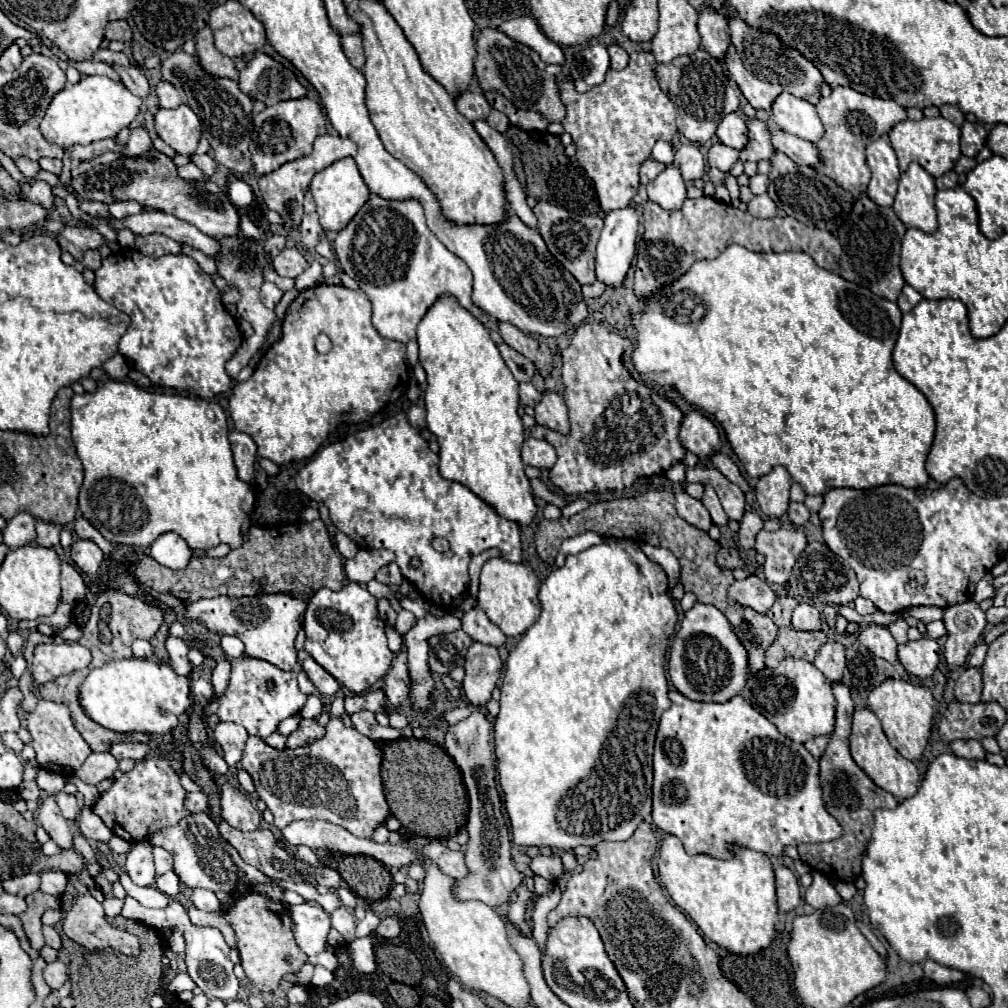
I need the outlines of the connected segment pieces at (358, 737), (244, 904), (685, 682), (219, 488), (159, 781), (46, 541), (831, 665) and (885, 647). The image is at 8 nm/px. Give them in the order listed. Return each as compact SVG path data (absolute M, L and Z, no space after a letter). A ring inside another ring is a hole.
M332 716L325 730L324 738L296 750L290 750L290 748L276 750L268 746L262 738L250 736L240 764L252 776L256 794L260 796L260 800L264 800L268 810L274 814L276 828L284 828L294 820L328 820L344 826L348 832L356 834L358 838L372 838L376 824L380 826L390 814L384 798L384 790L382 790L382 778L380 778L382 752L374 740L370 740L368 736L360 734L354 728L346 728L340 718Z
M248 892L234 900L226 916L236 932L238 952L240 952L246 978L258 990L270 994L274 988L278 988L284 974L300 970L300 966L306 962L306 954L298 948L292 936L292 920L280 902L274 902L268 896L256 892Z
M696 602L684 614L670 648L668 674L680 694L698 702L728 702L742 692L748 680L748 654L718 608Z
M104 380L94 392L72 396L70 432L84 466L78 508L110 542L148 548L160 534L176 532L194 550L210 550L222 542L230 544L230 548L242 544L240 526L254 509L256 489L236 476L228 442L228 420L220 404L190 398L188 394L142 390L124 380Z
M168 746L162 750L162 754L136 762L136 766L116 778L112 788L94 804L94 812L104 820L104 824L126 842L140 842L162 828L178 824L184 816L188 816L184 808L186 790L180 786L180 774L170 768L170 760L180 758L180 752L170 752Z
M38 520L36 522L36 542L40 546L58 546L60 544L60 526L52 522Z
M826 642L822 650L816 654L814 666L830 680L830 682L840 682L842 672L846 668L846 656L844 656L844 646L838 642Z
M876 624L864 628L864 630L860 632L860 642L862 642L872 654L888 660L890 664L896 664L896 662L898 662L898 656L896 656L898 644L896 644L896 640L892 638L892 634L890 634L888 628L876 626Z

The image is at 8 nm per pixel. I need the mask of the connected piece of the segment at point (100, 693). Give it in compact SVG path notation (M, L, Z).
M130 658L130 660L116 660L108 662L100 668L94 668L88 672L84 682L78 688L78 700L84 708L86 716L92 718L96 724L114 730L114 732L146 732L146 734L166 734L172 732L178 724L178 718L182 712L190 706L190 688L188 678L174 674L166 664L156 660L144 660L144 658Z

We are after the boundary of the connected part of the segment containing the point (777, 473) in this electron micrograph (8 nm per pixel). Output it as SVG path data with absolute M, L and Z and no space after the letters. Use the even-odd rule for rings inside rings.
M782 466L772 468L770 474L762 476L756 484L756 500L760 510L770 518L780 518L788 510L792 478Z

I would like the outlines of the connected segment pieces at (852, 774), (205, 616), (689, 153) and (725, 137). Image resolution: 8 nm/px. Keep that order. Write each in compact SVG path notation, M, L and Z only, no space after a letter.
M832 684L834 698L836 698L836 728L830 734L830 742L820 758L820 786L824 804L842 826L844 834L832 842L824 844L800 844L798 854L804 864L808 864L812 870L824 874L828 880L842 880L842 882L854 882L860 876L860 862L866 850L866 844L872 836L872 824L874 824L874 810L876 808L896 808L898 802L894 796L878 788L854 762L850 756L850 728L852 728L852 714L854 714L854 702L850 698L850 690L844 684Z
M276 592L276 594L242 596L242 598L220 596L212 600L196 600L184 606L186 606L186 616L200 618L208 626L208 630L238 636L246 644L246 656L262 658L282 670L294 670L296 668L294 638L302 628L306 604L308 600L302 596Z
M682 144L674 154L674 166L680 168L684 180L698 180L706 172L704 154L694 144Z
M728 114L720 126L718 126L718 140L734 150L742 150L748 142L748 128L746 128L746 122L736 114Z

